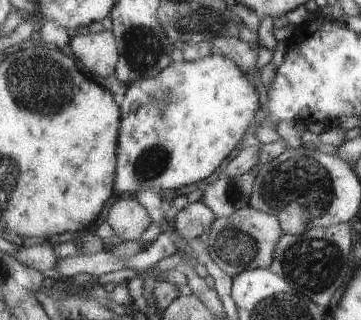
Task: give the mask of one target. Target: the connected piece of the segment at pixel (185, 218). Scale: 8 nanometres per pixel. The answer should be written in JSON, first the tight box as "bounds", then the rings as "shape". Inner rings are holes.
{"bounds":[176,201,218,239],"shape":[[[203,201],[193,202],[183,208],[176,216],[176,230],[187,239],[195,239],[203,235],[207,227],[215,223],[218,216]]]}

